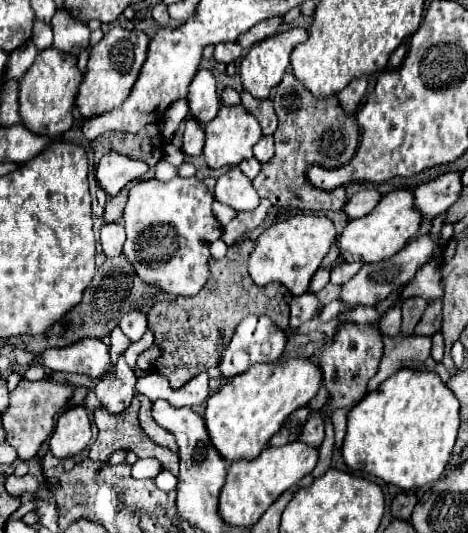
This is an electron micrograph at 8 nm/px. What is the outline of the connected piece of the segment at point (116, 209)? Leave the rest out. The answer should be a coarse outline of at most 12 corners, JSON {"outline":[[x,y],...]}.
{"outline":[[126,190],[108,198],[104,220],[116,222],[124,214]]}

